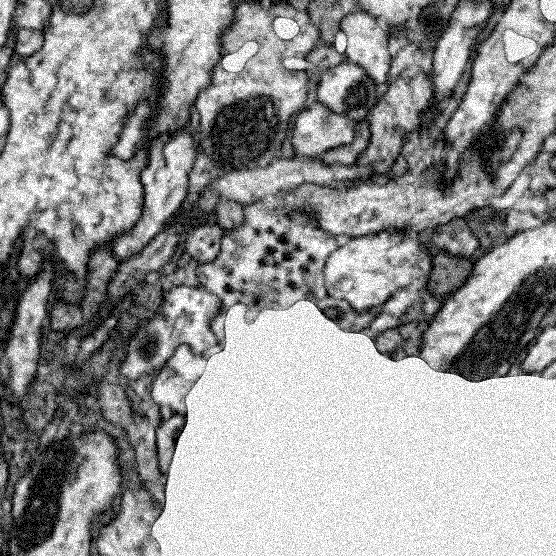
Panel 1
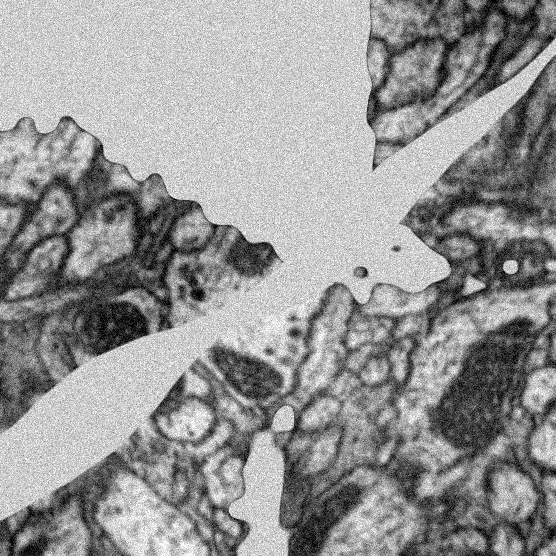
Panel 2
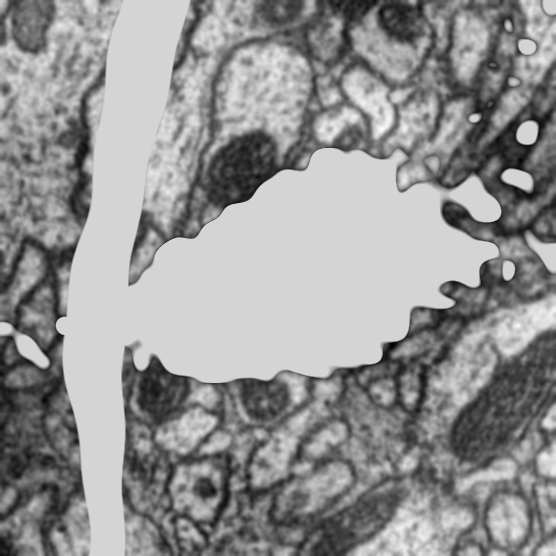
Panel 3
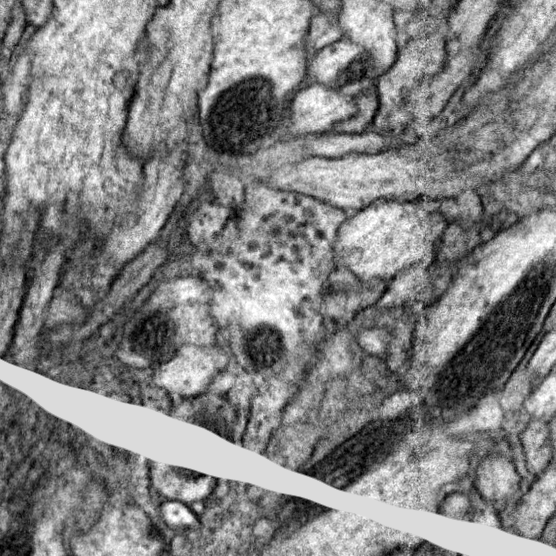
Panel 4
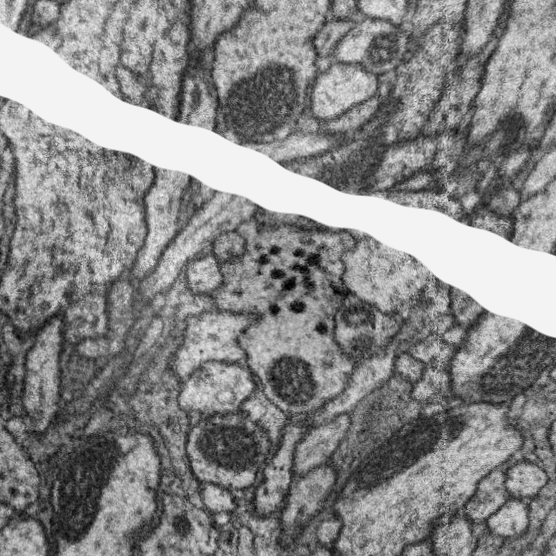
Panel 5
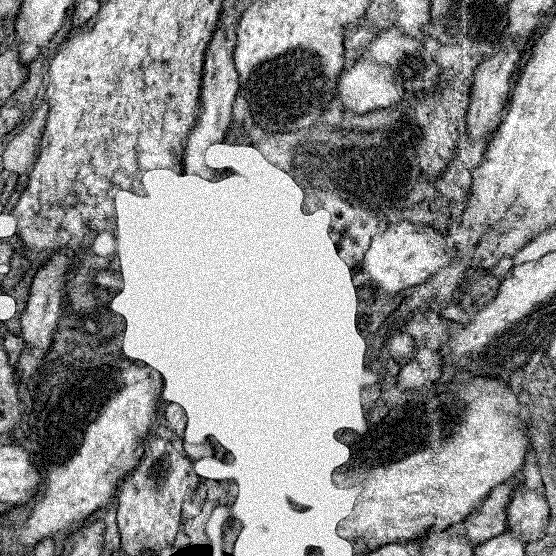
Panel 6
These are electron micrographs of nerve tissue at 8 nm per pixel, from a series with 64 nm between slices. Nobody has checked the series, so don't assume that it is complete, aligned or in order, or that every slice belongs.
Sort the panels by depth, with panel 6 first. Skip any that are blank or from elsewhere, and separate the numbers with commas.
6, 5, 1, 4, 3, 2

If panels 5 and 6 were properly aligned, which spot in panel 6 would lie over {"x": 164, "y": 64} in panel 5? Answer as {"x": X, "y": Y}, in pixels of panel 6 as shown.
{"x": 189, "y": 46}

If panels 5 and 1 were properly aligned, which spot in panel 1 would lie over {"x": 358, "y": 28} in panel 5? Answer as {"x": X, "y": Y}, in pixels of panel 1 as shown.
{"x": 345, "y": 67}

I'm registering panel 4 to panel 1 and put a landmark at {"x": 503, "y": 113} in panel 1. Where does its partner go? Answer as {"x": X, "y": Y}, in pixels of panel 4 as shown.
{"x": 520, "y": 90}

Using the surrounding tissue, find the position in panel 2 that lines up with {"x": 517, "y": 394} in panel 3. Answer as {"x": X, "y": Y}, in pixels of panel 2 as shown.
{"x": 496, "y": 365}

